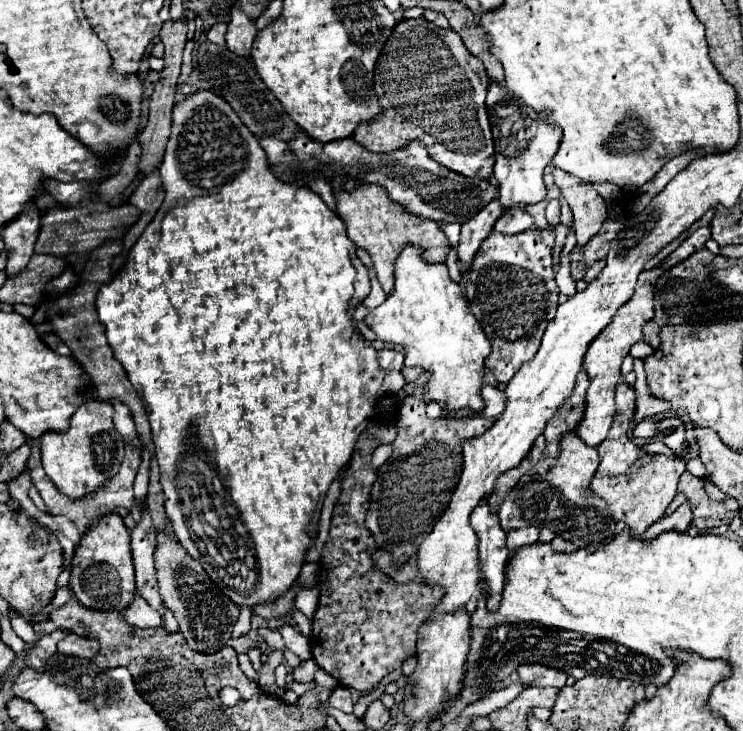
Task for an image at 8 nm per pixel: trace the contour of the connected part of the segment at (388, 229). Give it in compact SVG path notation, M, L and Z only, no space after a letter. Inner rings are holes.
M335 175L335 179L331 179L331 181L333 181L331 189L333 189L333 195L335 195L335 203L337 203L335 211L345 221L349 239L357 247L363 247L371 255L375 269L377 269L379 283L381 283L385 293L391 293L393 261L395 261L395 255L399 255L399 251L403 249L403 245L415 243L415 245L423 247L425 259L431 261L431 263L447 259L449 241L447 241L445 233L439 229L439 225L433 223L431 219L419 219L417 215L409 213L403 205L393 203L391 197L387 195L387 191L379 183L359 181L353 191L345 191L343 189L343 185L345 185L343 175Z

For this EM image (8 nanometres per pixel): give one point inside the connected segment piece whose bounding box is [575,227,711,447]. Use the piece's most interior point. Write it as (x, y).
(602, 361)

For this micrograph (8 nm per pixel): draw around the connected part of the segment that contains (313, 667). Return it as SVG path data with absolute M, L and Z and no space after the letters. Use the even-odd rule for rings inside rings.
M313 659L303 661L297 669L293 669L293 679L299 683L309 683L309 681L313 681L313 675L317 669L319 669L319 665Z

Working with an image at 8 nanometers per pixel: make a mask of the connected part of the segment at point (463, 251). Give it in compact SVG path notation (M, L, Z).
M493 199L485 209L481 209L473 219L461 225L461 239L457 245L457 257L459 263L465 265L467 269L471 267L481 243L487 239L491 233L491 227L495 225L495 219L503 213L505 209L499 207L499 201Z

